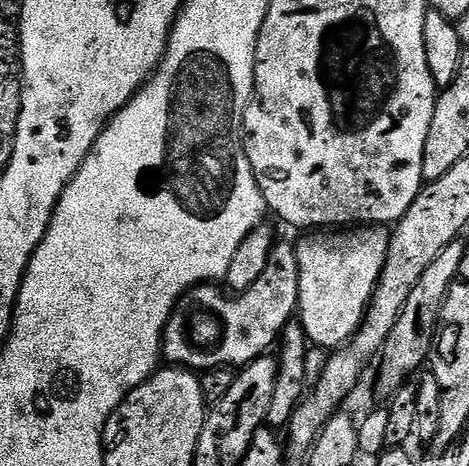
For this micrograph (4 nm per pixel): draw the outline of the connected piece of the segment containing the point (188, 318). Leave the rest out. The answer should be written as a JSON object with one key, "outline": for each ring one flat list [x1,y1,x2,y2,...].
{"outline":[[276,242,273,262,265,273,261,273,261,277,257,277,253,289,236,297,219,285,200,285,182,295,165,325,162,358,168,364,196,373,212,371,215,367,246,367,268,354,288,323,296,318,300,285,295,243]]}

